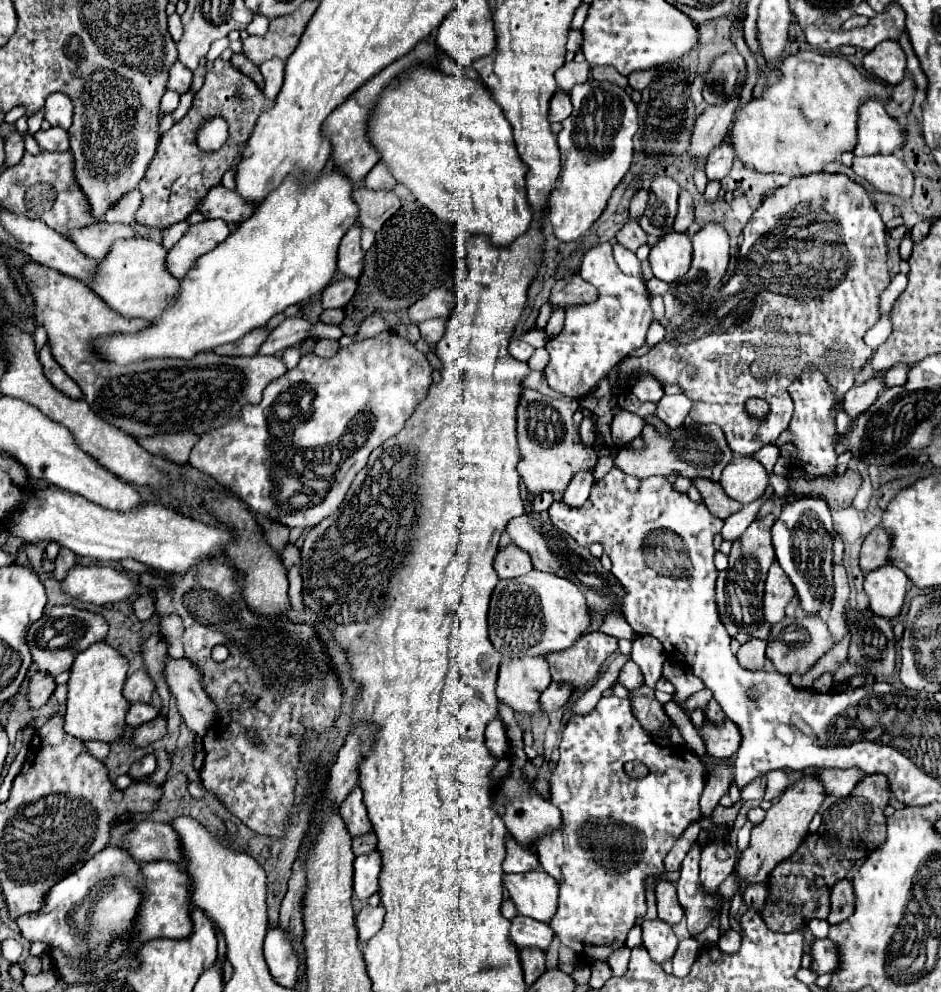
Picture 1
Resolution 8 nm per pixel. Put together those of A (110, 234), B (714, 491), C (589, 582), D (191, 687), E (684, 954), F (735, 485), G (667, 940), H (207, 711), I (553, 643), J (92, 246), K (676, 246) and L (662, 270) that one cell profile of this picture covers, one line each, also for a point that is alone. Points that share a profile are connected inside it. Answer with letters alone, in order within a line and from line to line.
A J
B
C
D H
E
F
G
I
K L

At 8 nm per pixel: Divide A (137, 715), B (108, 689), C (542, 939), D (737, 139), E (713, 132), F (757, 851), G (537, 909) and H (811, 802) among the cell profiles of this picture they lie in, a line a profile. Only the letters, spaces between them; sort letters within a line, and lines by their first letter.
A
B
C
D
E
F H
G

